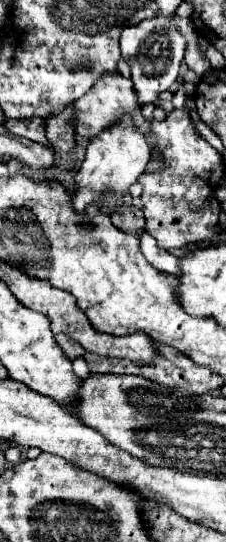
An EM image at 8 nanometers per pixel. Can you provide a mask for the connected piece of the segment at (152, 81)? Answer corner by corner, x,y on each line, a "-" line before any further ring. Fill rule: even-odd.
153,16
149,20
143,20
123,30
121,52
123,52
123,60
131,66
133,84
137,84
135,92
139,104
147,104
157,100
159,94
163,90
169,90
169,86
177,80
179,64
185,54
185,38
177,32
177,26
173,24
171,18

